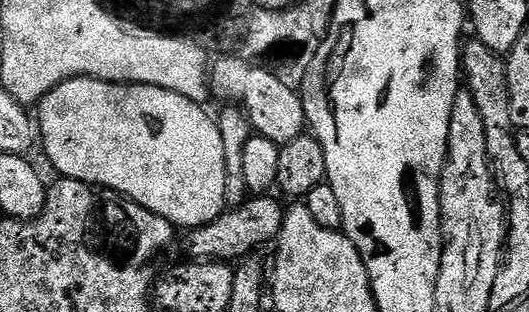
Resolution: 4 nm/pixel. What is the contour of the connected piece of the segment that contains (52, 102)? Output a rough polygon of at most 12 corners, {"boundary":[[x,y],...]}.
{"boundary":[[85,75],[37,104],[60,176],[179,229],[227,207],[200,104]]}

